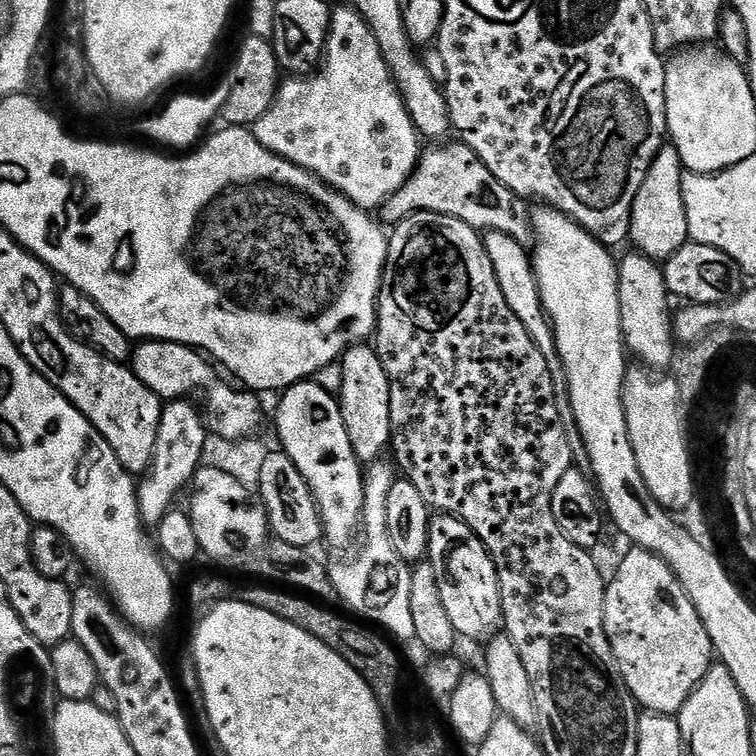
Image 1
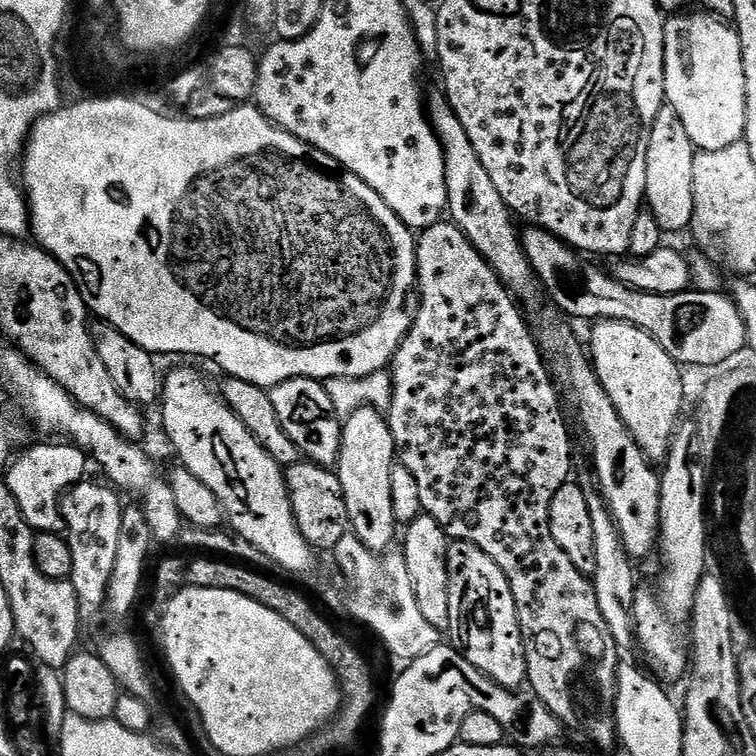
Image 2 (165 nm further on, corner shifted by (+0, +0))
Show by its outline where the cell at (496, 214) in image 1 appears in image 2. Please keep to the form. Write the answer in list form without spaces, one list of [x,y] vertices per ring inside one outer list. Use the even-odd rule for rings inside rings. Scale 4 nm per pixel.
[[[535,226],[525,229],[522,241],[526,258],[541,289],[565,317],[573,316],[568,318],[587,322],[621,320],[630,326],[638,326],[638,330],[646,330],[646,334],[650,334],[654,342],[658,342],[658,346],[662,346],[662,350],[666,350],[666,354],[670,354],[670,358],[679,365],[715,366],[748,347],[746,322],[731,295],[695,290],[678,294],[643,292],[622,283],[611,271],[584,269],[576,249],[568,247],[553,232]]]

